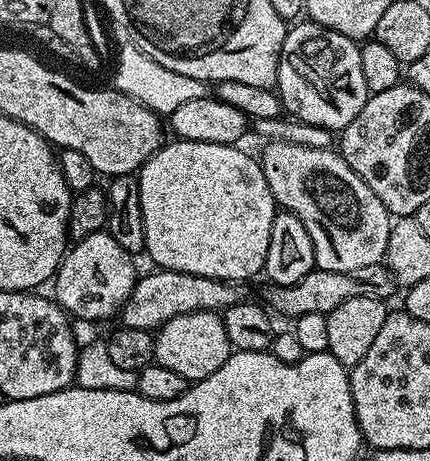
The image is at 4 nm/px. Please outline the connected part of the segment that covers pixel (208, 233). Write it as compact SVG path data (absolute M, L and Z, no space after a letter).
M174 139L173 144L162 143L156 154L149 159L139 170L137 181L139 182L139 202L143 206L143 230L145 231L145 252L154 260L158 269L170 268L176 272L187 274L199 274L207 278L224 280L226 282L249 282L252 276L262 275L265 259L267 258L267 246L271 242L271 226L277 217L279 206L273 200L271 186L267 186L267 178L263 174L260 163L253 160L244 152L241 146L232 144L216 144L215 142L191 142L190 140Z

